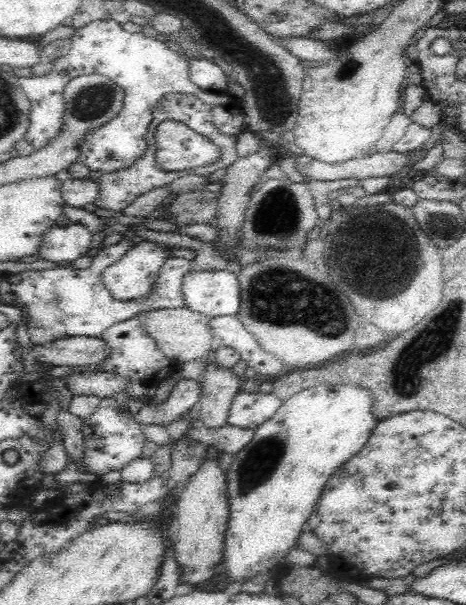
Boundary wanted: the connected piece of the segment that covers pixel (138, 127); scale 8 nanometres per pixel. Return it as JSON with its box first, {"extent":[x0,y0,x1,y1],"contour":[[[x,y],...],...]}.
{"extent":[17,17,247,174],"contour":[[[108,17],[102,20],[94,20],[75,30],[73,33],[71,49],[68,54],[63,57],[51,61],[51,71],[46,76],[37,77],[20,77],[17,79],[18,84],[24,91],[24,94],[31,101],[30,127],[25,139],[35,150],[46,147],[58,134],[64,129],[64,89],[66,85],[78,77],[90,77],[92,75],[100,75],[118,85],[119,89],[123,90],[124,98],[122,100],[122,109],[112,120],[97,129],[90,129],[84,137],[80,138],[78,150],[80,155],[76,157],[76,161],[86,165],[90,171],[102,171],[102,174],[119,172],[120,170],[130,168],[144,155],[144,152],[149,151],[146,135],[148,127],[154,121],[154,109],[156,104],[168,97],[168,95],[192,95],[200,101],[204,102],[211,109],[211,117],[213,125],[218,129],[222,136],[228,136],[232,140],[237,141],[237,135],[247,130],[244,116],[239,112],[236,99],[228,95],[226,92],[218,93],[214,91],[203,91],[196,85],[193,85],[188,80],[188,61],[189,56],[183,55],[166,39],[160,37],[144,36],[142,32],[129,33],[126,32],[118,22],[111,20]]]}

